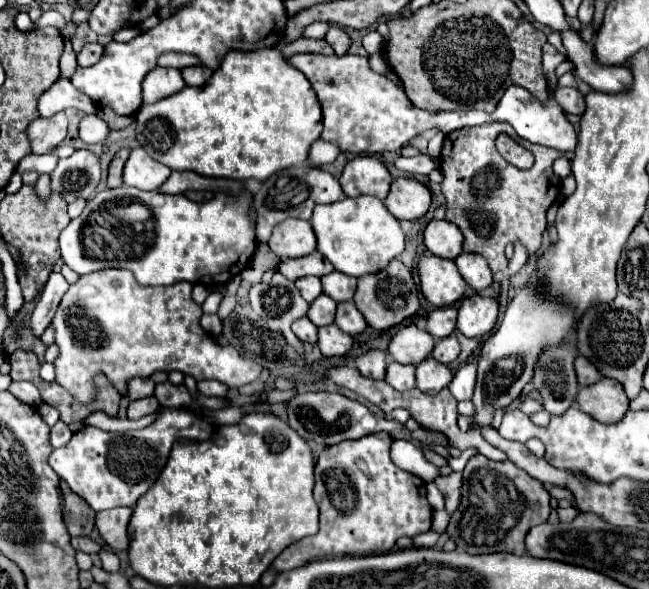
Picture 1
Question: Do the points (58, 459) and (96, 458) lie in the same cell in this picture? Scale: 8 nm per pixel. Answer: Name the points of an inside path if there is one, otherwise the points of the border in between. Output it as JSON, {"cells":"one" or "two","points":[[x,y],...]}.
{"cells":"one","points":[[78,459]]}

